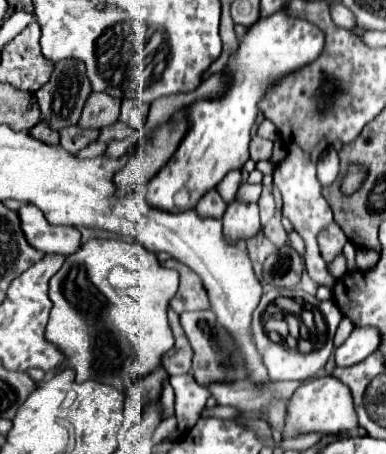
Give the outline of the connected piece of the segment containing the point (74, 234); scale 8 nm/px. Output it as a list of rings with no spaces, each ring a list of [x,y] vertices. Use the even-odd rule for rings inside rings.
[[[25,204],[19,208],[21,228],[27,238],[39,252],[57,252],[57,254],[73,254],[81,246],[81,232],[77,228],[63,228],[47,224],[47,218],[33,204]]]

